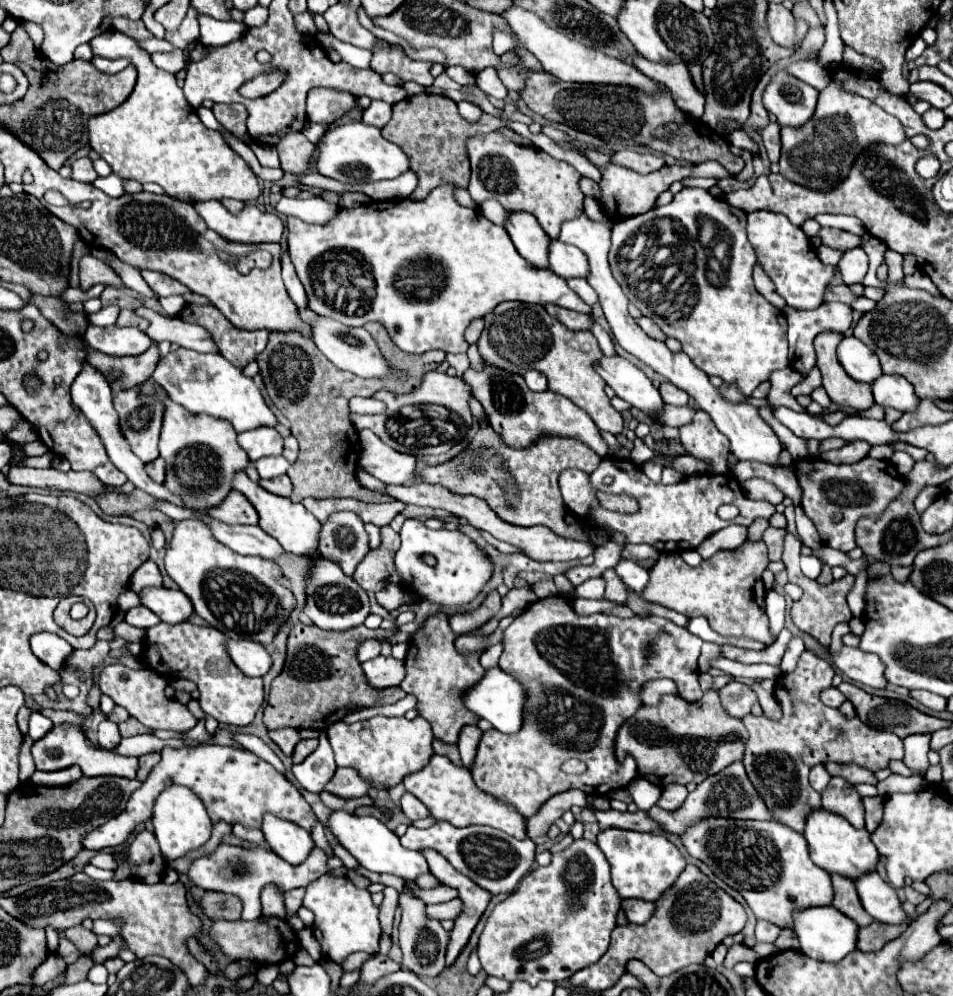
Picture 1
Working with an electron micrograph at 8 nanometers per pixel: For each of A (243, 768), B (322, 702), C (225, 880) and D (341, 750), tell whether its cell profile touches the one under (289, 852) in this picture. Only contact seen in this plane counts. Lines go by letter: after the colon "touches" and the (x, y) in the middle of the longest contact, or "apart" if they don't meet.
A: touches (283, 819)
B: apart
C: touches (285, 859)
D: apart

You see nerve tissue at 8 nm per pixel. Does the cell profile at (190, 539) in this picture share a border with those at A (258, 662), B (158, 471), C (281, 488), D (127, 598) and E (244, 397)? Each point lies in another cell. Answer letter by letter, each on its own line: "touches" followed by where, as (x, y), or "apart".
A: touches (246, 638)
B: apart
C: apart
D: apart
E: apart

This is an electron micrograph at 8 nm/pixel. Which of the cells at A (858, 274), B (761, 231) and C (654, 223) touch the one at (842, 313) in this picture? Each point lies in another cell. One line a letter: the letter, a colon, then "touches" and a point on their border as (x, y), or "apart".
A: apart
B: touches (803, 308)
C: touches (786, 336)

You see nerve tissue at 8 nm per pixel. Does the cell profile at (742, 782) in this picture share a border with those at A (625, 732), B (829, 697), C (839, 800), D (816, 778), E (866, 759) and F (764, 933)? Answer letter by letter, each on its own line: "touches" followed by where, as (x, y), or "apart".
A: touches (719, 770)
B: apart
C: apart
D: apart
E: touches (758, 790)
F: apart

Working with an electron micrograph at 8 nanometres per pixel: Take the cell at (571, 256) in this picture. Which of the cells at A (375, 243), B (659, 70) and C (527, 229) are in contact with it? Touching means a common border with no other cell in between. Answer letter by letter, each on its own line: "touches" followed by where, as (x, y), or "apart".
A: touches (556, 273)
B: apart
C: touches (547, 253)

